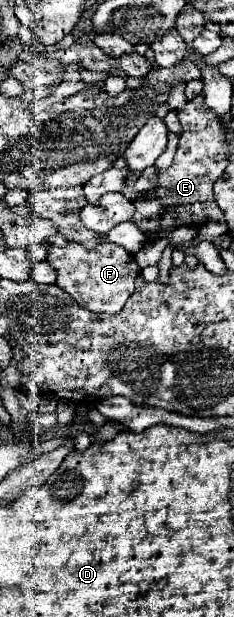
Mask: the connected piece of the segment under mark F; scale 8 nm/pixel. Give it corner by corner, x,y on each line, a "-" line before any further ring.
104,241
94,249
86,249
78,243
66,243
64,247
52,245
46,259
58,273
56,285
88,311
118,313
134,293
134,281
140,273
136,259
124,247
110,241

